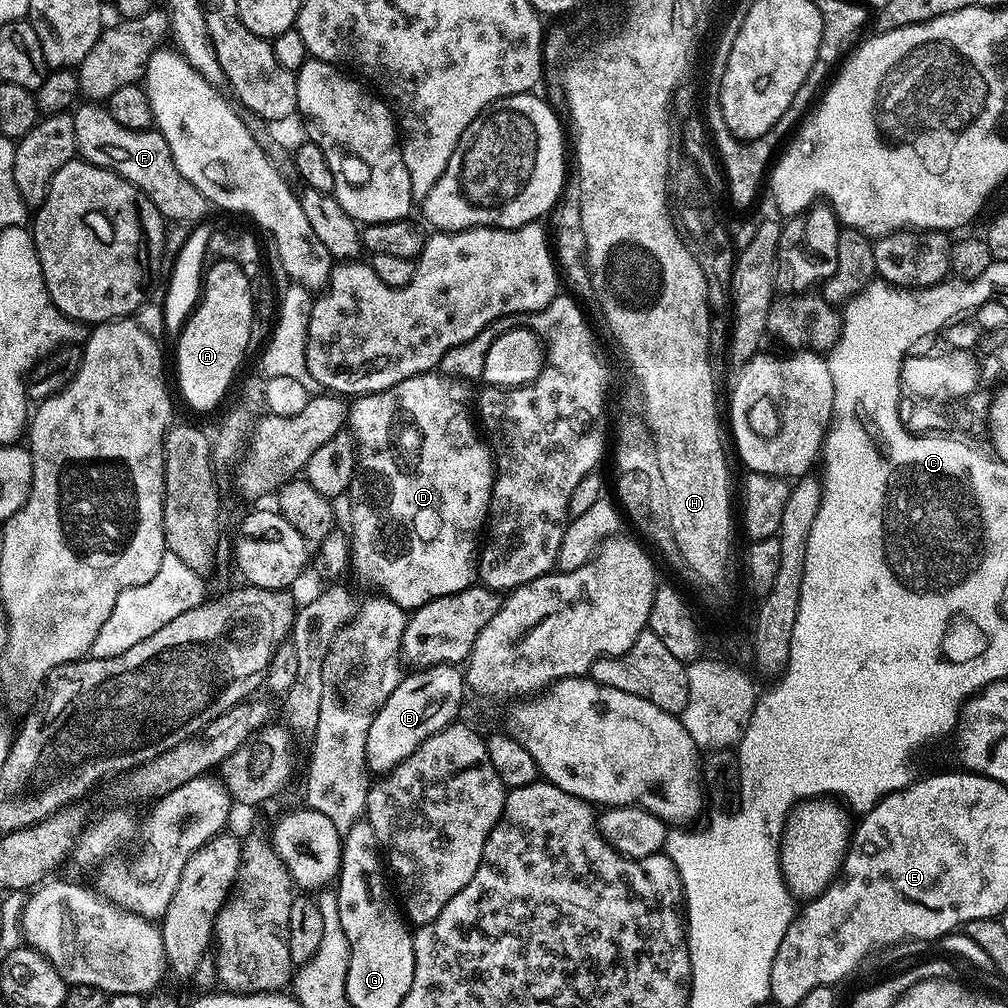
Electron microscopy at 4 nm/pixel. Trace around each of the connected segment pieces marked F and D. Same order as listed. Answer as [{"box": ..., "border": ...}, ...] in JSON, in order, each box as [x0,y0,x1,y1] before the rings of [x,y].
[{"box":[72,102,210,222],"border":[[[96,102],[81,103],[81,108],[72,112],[74,118],[74,138],[76,150],[81,160],[89,160],[100,168],[108,168],[117,172],[122,178],[130,181],[135,188],[146,194],[150,202],[159,210],[165,221],[192,220],[200,222],[210,211],[207,198],[182,176],[174,158],[170,154],[170,146],[166,146],[166,138],[155,130],[140,131],[127,129],[119,125],[109,114],[107,107]]]},{"box":[346,370,494,610],"border":[[[436,370],[419,372],[417,376],[406,378],[381,392],[366,392],[363,396],[355,397],[348,410],[346,428],[356,441],[356,472],[346,493],[346,501],[348,500],[349,504],[347,527],[350,529],[352,541],[350,568],[353,573],[356,571],[356,576],[362,583],[377,588],[377,593],[388,597],[405,610],[415,610],[434,598],[442,598],[446,594],[471,588],[478,576],[478,541],[485,531],[488,507],[492,501],[494,453],[486,443],[477,421],[475,420],[476,424],[472,421],[474,398],[472,402],[472,392],[468,389],[468,384],[467,379],[453,378]]]}]

